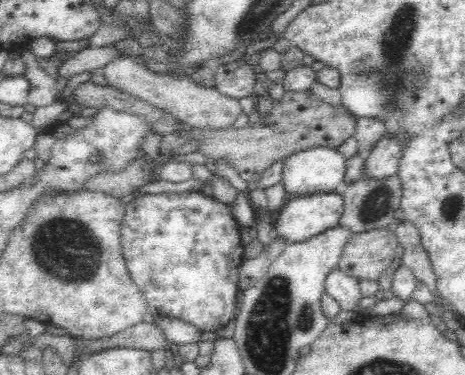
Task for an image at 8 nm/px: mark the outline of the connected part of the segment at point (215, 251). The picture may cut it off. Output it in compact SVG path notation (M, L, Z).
M199 190L197 192L185 192L183 194L146 194L139 196L133 202L125 205L125 217L123 217L120 227L121 234L121 254L125 257L125 264L129 269L129 274L133 282L139 287L142 296L146 299L149 307L155 307L162 316L169 316L189 322L197 327L201 332L215 332L223 328L229 320L234 318L236 299L238 293L238 268L244 259L244 246L240 238L240 227L237 220L230 213L229 206L217 202L214 199L203 196Z

